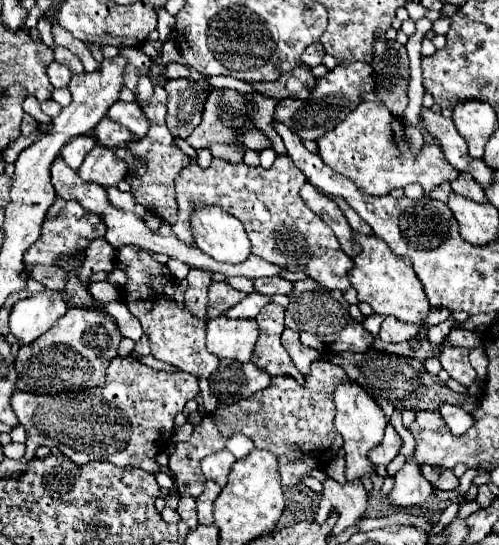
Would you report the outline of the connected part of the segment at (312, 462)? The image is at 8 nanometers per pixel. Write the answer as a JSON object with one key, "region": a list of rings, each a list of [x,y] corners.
{"region":[[[316,360],[312,362],[312,370],[306,374],[306,386],[300,386],[292,376],[276,376],[266,390],[260,390],[250,398],[232,406],[220,404],[214,412],[204,416],[200,426],[194,426],[190,440],[174,444],[168,464],[176,474],[180,494],[202,494],[206,478],[200,470],[200,460],[216,450],[222,450],[226,440],[236,432],[246,434],[258,450],[268,450],[276,456],[280,480],[284,486],[298,486],[312,468],[322,468],[332,452],[338,452],[342,446],[342,438],[334,428],[332,394],[336,386],[346,378],[348,376],[342,366]]]}

